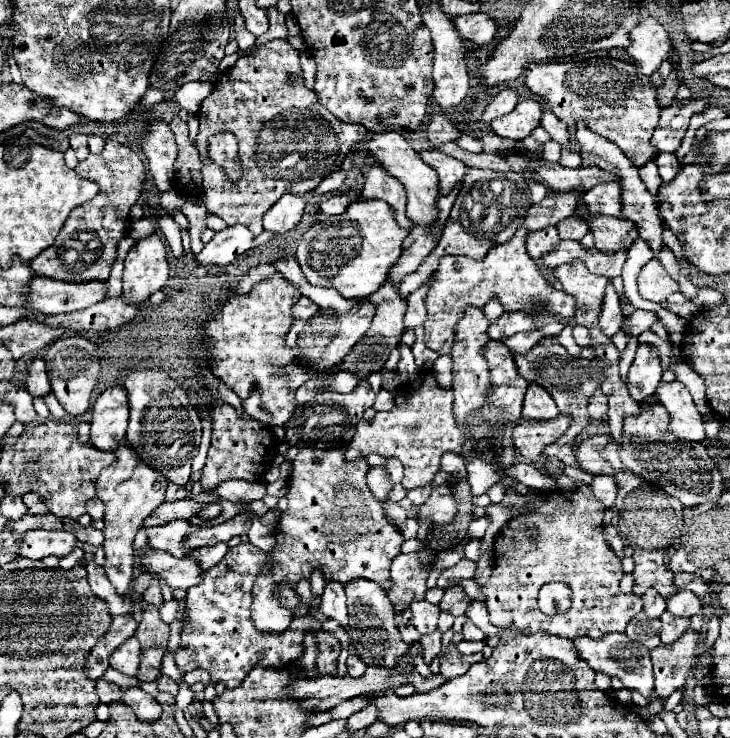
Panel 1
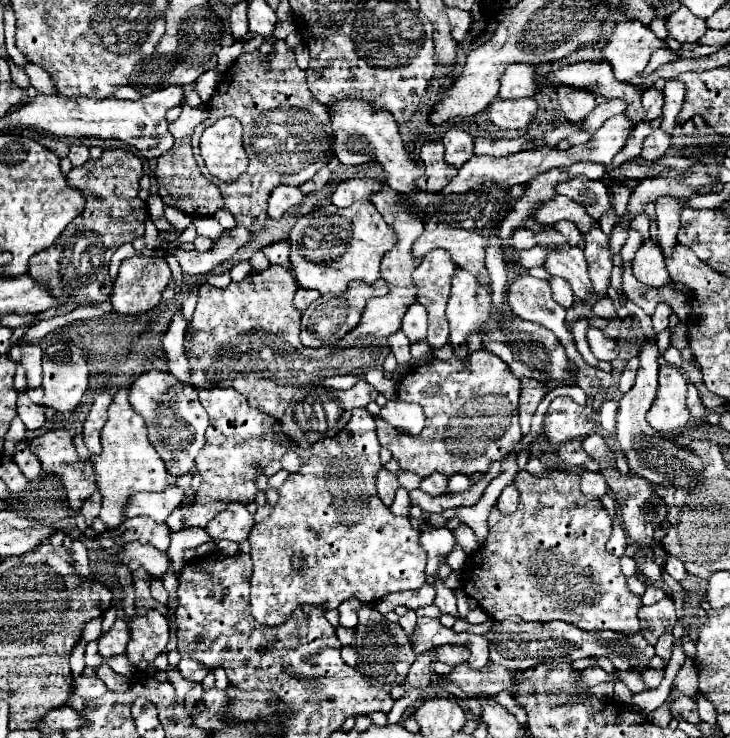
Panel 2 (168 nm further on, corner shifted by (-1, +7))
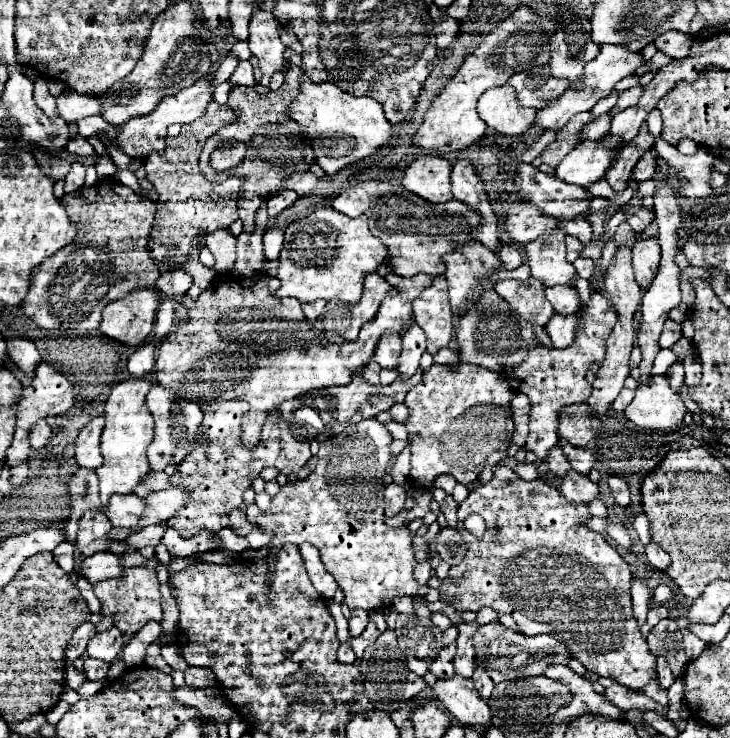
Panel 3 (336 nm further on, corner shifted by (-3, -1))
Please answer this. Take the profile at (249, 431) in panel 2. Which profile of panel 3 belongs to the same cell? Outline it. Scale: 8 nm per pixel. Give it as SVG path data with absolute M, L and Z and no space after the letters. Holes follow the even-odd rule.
M232 400L232 402L208 402L200 404L204 412L204 420L200 424L200 438L196 448L176 466L176 474L170 476L170 484L184 486L190 492L184 508L180 508L170 520L168 526L174 528L182 538L192 538L200 530L218 532L222 528L230 528L230 512L242 506L242 494L252 486L254 478L266 466L274 466L280 472L296 474L311 458L310 444L296 440L292 435L290 424L280 417L278 408L269 413L261 430L261 439L254 450L246 450L240 444L240 422L244 412L248 412L248 403Z

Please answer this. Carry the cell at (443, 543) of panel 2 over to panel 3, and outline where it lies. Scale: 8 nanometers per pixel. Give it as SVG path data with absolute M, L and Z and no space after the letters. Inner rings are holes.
M422 562L422 564L418 564L416 566L416 570L414 570L414 580L420 584L420 586L426 585L428 582L428 578L431 577L432 566L430 566L430 562Z

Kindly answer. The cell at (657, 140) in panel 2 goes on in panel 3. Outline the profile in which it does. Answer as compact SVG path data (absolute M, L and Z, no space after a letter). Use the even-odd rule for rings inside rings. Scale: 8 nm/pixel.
M652 148L652 150L648 150L648 152L638 160L638 164L636 164L634 170L632 170L632 178L638 180L638 182L650 180L650 178L652 178L652 172L654 172L654 158L656 158L656 152L654 152L654 148Z

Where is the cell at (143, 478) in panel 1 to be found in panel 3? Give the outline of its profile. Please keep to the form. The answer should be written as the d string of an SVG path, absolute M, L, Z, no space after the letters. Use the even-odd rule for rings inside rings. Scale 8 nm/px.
M130 378L114 384L106 404L104 404L104 430L102 430L102 456L104 464L96 468L100 480L100 496L102 504L108 504L112 494L132 494L134 488L142 482L142 478L150 472L150 464L146 458L146 448L154 438L154 418L146 408L146 394L152 388L152 378Z

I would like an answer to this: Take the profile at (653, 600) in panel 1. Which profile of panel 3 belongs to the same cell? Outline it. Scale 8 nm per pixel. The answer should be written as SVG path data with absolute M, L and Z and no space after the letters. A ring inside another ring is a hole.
M652 606L650 608L650 612L648 612L648 624L650 626L656 626L664 618L668 618L668 610L664 606Z

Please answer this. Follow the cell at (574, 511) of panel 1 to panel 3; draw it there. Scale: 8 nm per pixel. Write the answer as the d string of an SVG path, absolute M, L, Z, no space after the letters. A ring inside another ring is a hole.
M498 464L494 466L494 474L492 474L492 480L480 488L474 488L470 490L468 498L458 504L458 532L464 536L466 540L466 546L468 546L468 552L466 552L466 558L458 564L458 566L452 566L448 576L442 580L442 586L438 588L440 596L444 602L448 604L454 604L456 610L464 612L464 610L474 610L478 612L482 606L490 606L494 608L498 614L510 614L514 618L514 622L518 624L518 628L526 634L526 636L538 636L538 634L550 634L554 636L560 644L564 644L568 648L568 654L578 658L586 670L594 672L596 676L606 676L606 678L612 678L616 680L618 684L626 686L626 688L632 688L632 690L642 690L650 680L656 680L656 656L650 652L646 640L642 638L640 634L640 628L632 616L632 600L630 600L630 582L632 582L632 572L630 572L630 566L624 562L624 558L604 540L602 534L598 532L592 532L590 528L578 524L582 522L586 516L588 516L588 506L586 504L572 504L568 502L564 496L560 496L560 492L548 484L544 484L542 480L532 480L532 482L526 482L522 478L518 478L508 466L504 464ZM470 514L480 514L484 520L486 520L486 534L482 540L478 540L476 536L472 536L466 528L464 528L464 520L466 516Z

